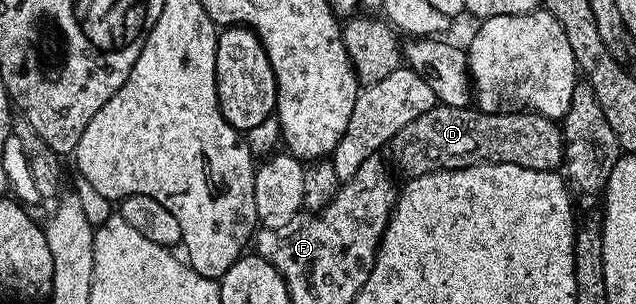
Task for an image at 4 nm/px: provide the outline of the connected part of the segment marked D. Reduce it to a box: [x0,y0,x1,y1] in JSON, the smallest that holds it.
[390,104,564,178]

